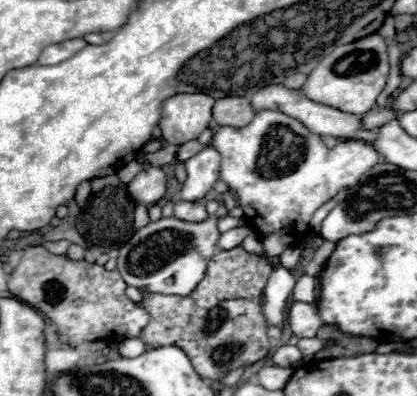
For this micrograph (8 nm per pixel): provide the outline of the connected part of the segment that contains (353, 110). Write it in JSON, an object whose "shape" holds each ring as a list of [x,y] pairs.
{"shape":[[[370,34],[368,38],[360,38],[352,44],[338,46],[332,54],[322,58],[318,66],[310,72],[302,92],[306,98],[338,108],[350,114],[366,114],[376,106],[378,94],[384,90],[390,64],[388,64],[388,46],[380,34]]]}

